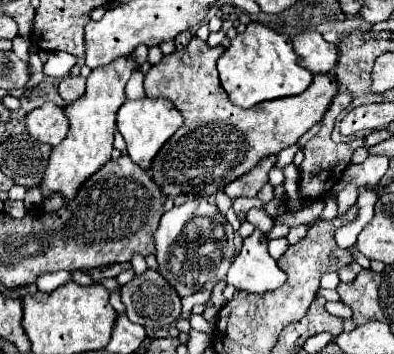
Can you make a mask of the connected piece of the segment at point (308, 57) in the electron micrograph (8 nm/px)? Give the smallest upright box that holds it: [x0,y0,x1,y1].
[293,29,337,73]

